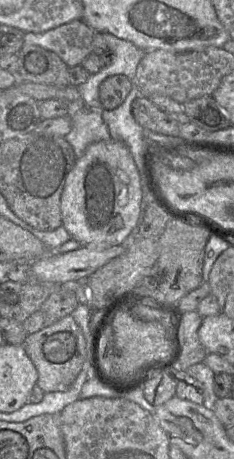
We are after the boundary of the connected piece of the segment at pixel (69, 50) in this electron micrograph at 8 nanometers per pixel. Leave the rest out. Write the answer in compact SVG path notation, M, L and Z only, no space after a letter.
M73 20L44 33L24 34L24 43L56 53L68 67L82 64L92 52L95 31L82 20Z

